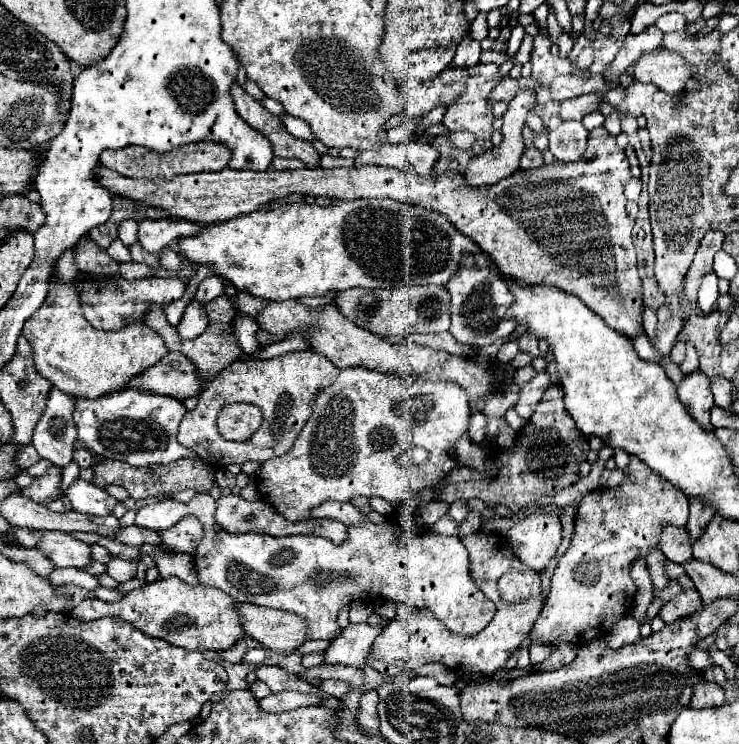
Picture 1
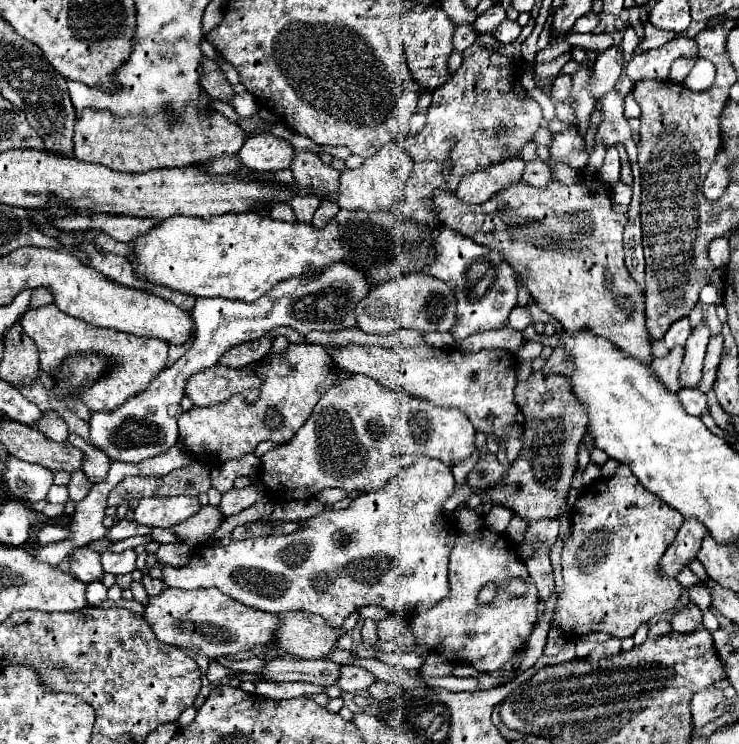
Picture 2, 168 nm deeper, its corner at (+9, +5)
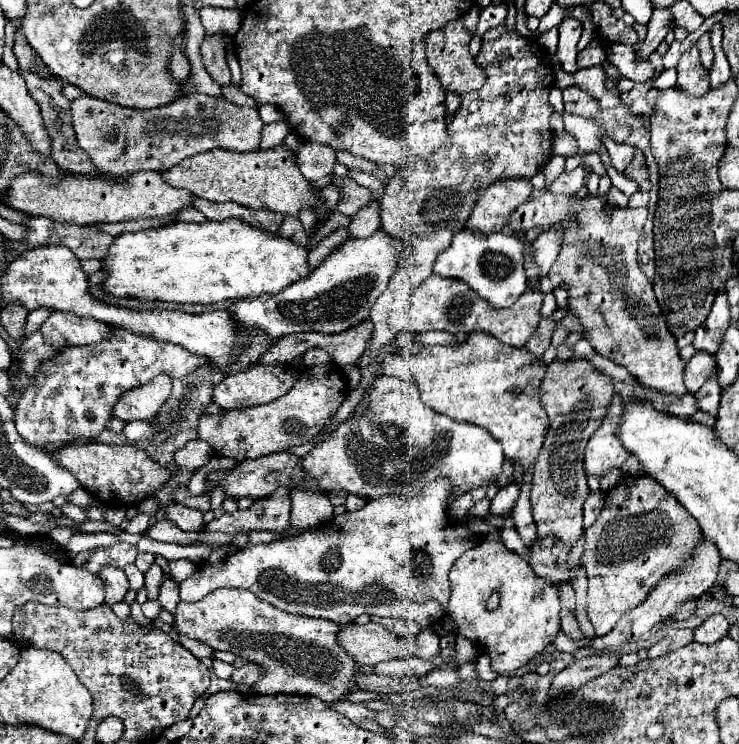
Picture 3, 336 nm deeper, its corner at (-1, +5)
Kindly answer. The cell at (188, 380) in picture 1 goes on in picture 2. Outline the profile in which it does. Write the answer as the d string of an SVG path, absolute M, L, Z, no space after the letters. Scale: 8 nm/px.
M216 365L190 377L186 395L198 407L212 407L228 401L232 395L242 395L248 403L254 403L260 395L262 379L258 379L256 367L224 367Z

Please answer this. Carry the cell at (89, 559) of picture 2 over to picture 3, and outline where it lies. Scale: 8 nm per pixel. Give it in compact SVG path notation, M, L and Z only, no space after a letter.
M104 565L98 573L102 585L104 585L104 593L106 593L106 605L118 603L124 599L126 591L128 591L128 579L124 575L122 569L116 569L112 565Z

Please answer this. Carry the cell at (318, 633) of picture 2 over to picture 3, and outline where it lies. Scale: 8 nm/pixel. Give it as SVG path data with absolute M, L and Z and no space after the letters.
M372 621L366 625L340 625L336 641L356 663L368 667L388 659L410 657L416 649L414 639L396 637L394 633L386 631L382 625Z

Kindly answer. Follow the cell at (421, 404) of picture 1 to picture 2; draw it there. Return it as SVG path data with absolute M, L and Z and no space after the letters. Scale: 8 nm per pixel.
M352 375L350 379L336 383L326 395L322 395L322 399L314 407L314 413L300 427L292 441L278 445L262 455L258 477L272 497L282 499L310 499L326 487L368 493L382 489L394 475L398 475L398 471L404 471L406 467L416 463L420 455L436 457L448 467L454 467L474 453L474 441L476 429L458 409L442 409L404 391L390 391L366 375Z

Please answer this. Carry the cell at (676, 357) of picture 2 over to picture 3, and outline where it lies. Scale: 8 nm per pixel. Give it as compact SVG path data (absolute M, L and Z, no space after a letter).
M696 351L694 357L684 367L684 385L690 393L696 393L708 375L716 369L714 355L706 355L704 351Z

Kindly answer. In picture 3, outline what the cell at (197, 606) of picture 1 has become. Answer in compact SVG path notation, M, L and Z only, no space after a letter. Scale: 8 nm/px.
M216 589L196 603L180 601L174 613L174 629L212 649L230 651L262 665L266 675L252 687L260 695L268 691L296 691L300 695L316 695L332 705L344 693L356 689L352 687L352 673L358 665L336 647L336 623L284 613L244 589Z

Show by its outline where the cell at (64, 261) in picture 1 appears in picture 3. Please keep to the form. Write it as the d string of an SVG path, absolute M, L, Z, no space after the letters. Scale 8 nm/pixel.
M40 307L40 309L34 309L30 315L28 315L28 323L26 323L26 335L38 331L38 327L48 319L52 311L48 307Z

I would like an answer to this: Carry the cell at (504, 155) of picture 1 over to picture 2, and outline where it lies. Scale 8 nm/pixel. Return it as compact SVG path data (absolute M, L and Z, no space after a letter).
M512 157L502 163L490 165L488 169L470 173L462 179L456 197L464 203L484 203L486 199L492 199L498 191L504 191L504 187L520 181L524 165L526 163L522 161L522 157Z

